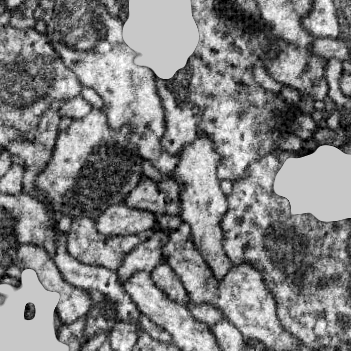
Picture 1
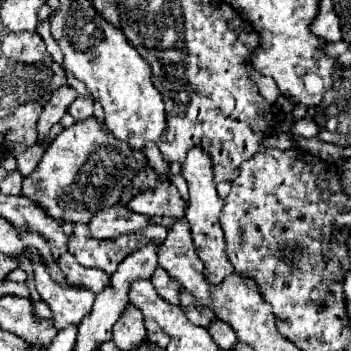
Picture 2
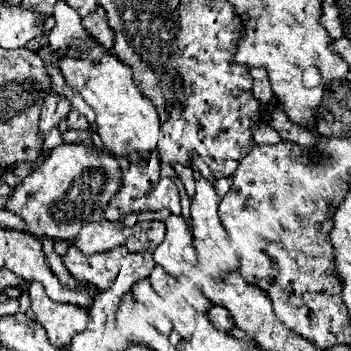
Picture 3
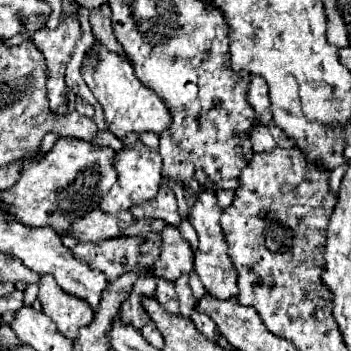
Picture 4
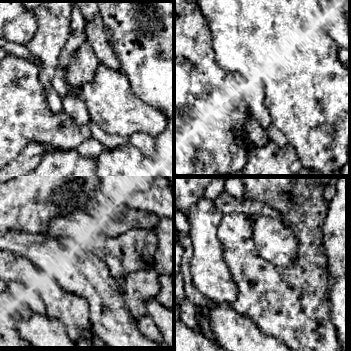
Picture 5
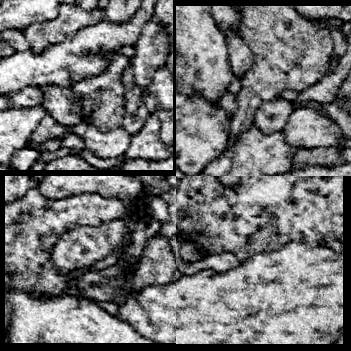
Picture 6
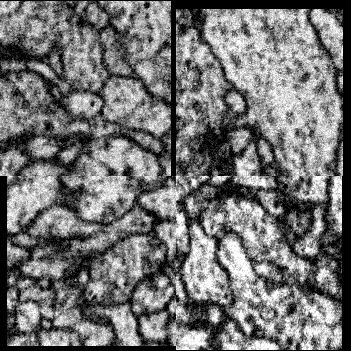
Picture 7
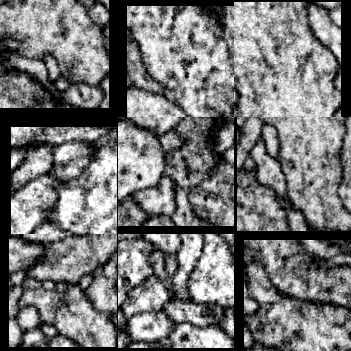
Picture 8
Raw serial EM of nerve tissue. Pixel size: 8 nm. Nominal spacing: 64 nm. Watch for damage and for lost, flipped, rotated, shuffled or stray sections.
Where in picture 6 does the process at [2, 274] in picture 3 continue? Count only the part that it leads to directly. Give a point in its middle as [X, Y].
[125, 0]

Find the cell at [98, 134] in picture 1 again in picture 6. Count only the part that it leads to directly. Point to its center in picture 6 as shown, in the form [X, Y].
[200, 61]

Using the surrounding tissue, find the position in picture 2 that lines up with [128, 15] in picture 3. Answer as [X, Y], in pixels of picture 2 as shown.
[134, 3]

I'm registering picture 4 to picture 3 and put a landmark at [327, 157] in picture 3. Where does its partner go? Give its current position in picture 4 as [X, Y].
[327, 162]

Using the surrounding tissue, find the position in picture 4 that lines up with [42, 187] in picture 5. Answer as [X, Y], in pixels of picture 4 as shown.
[49, 190]

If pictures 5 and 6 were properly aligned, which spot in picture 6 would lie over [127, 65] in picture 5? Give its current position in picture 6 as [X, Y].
[298, 174]

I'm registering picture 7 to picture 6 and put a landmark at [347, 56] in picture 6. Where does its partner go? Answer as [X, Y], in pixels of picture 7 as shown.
[2, 47]

